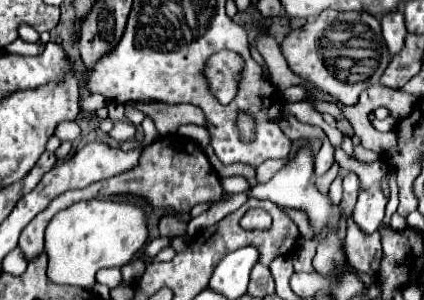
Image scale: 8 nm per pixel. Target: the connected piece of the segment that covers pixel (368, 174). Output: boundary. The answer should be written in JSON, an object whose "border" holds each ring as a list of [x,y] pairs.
{"border":[[[340,147],[334,148],[335,160],[348,171],[360,177],[360,195],[354,207],[354,221],[366,233],[374,233],[384,219],[388,197],[382,191],[382,179],[387,174],[387,164],[382,161],[365,163],[347,157]]]}

